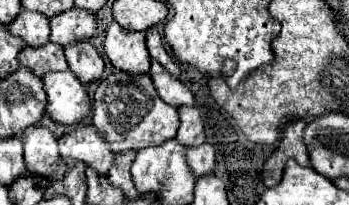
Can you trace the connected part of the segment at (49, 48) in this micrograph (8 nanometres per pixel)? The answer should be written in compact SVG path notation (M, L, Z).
M51 42L41 48L27 46L19 54L19 62L21 62L21 66L29 68L39 78L43 78L43 74L47 74L51 70L67 70L63 46L51 44Z

